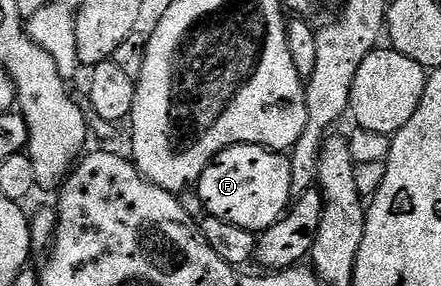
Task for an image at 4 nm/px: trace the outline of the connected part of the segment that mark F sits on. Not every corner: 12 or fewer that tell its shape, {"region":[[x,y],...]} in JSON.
{"region":[[229,146],[196,192],[209,217],[261,232],[292,202],[290,160]]}

